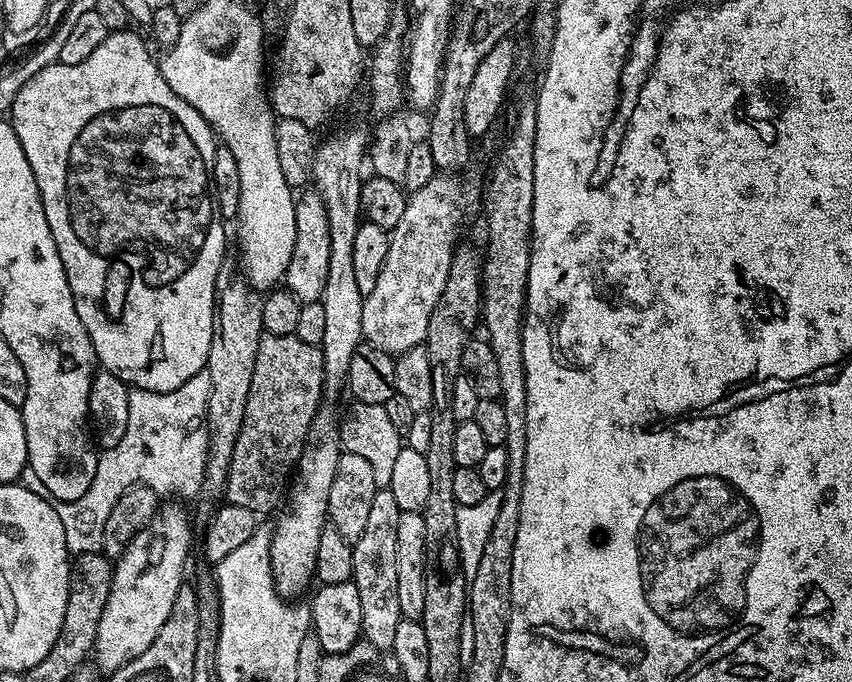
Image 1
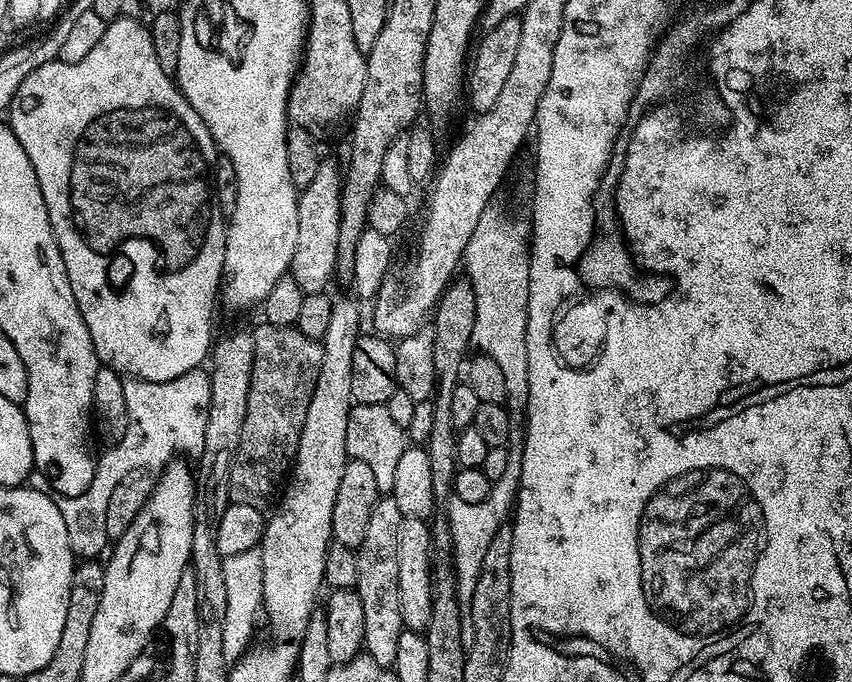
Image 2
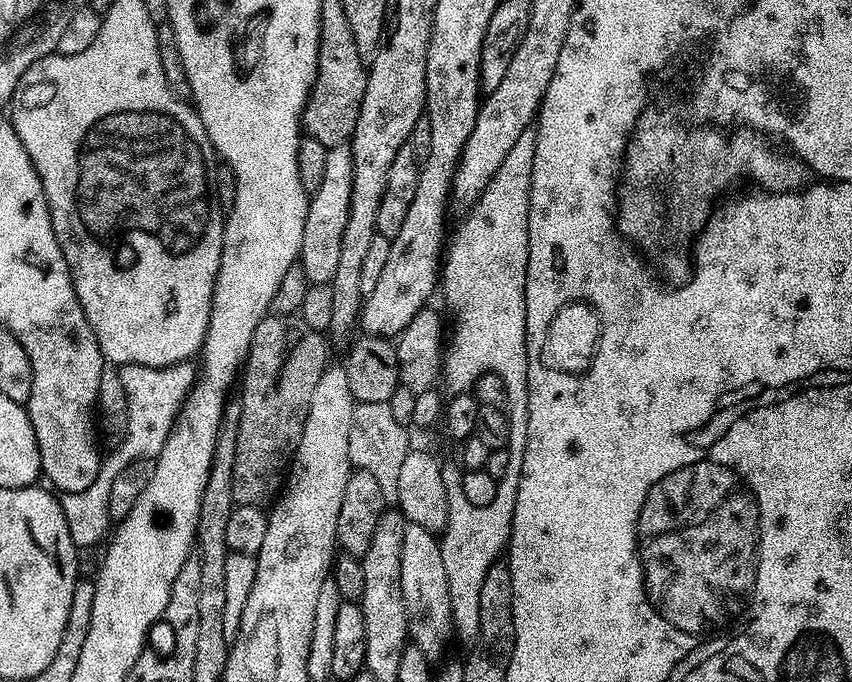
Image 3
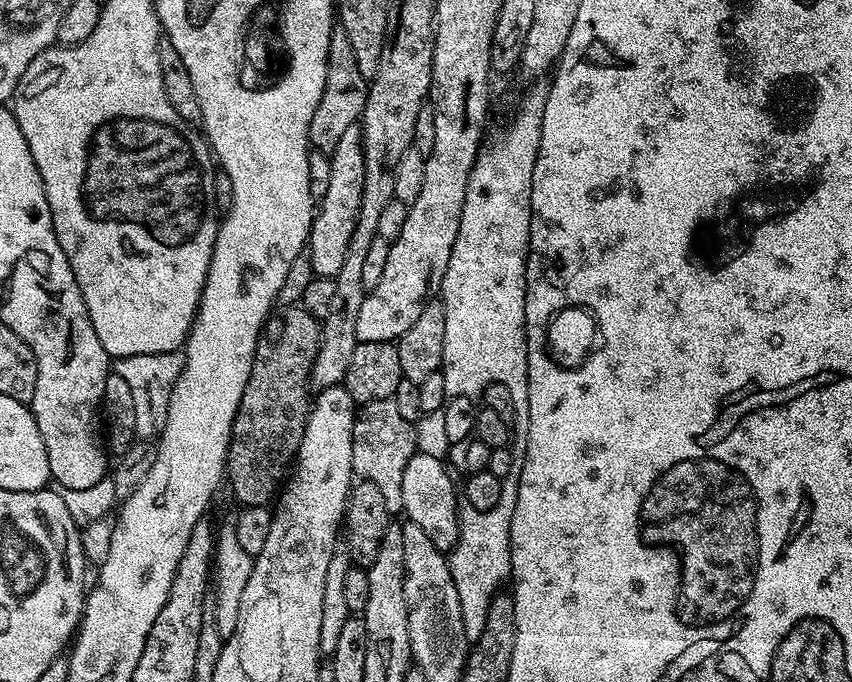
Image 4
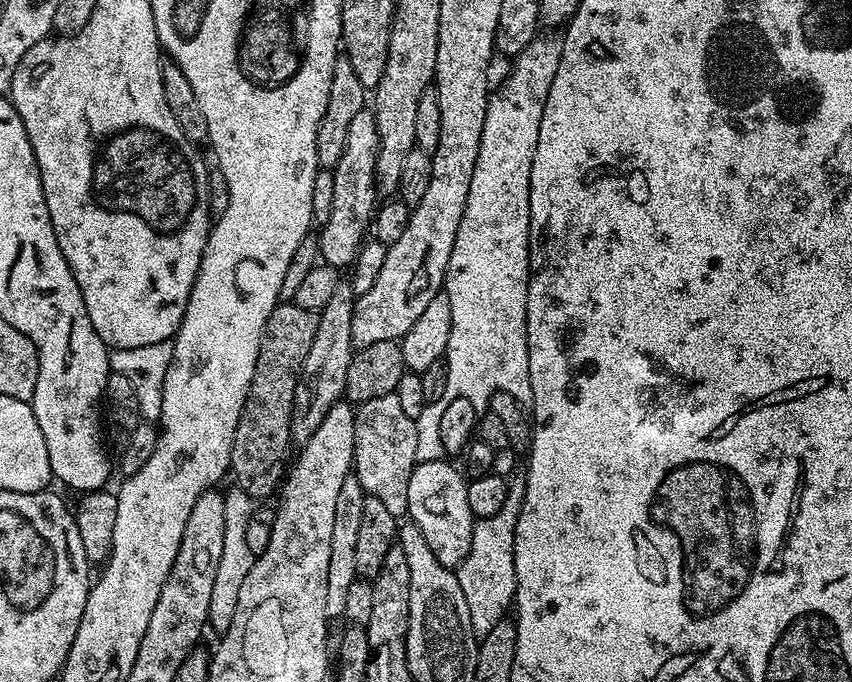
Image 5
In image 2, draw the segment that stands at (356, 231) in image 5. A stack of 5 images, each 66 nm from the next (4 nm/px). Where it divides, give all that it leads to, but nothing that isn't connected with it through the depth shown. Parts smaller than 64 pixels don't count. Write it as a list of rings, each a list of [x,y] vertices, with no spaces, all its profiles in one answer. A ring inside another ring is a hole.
[[[328,162],[318,166],[310,186],[299,189],[298,202],[298,243],[294,245],[294,258],[290,275],[304,291],[305,296],[325,291],[328,283],[336,276],[338,258],[338,226],[340,225],[340,193],[342,172]]]

